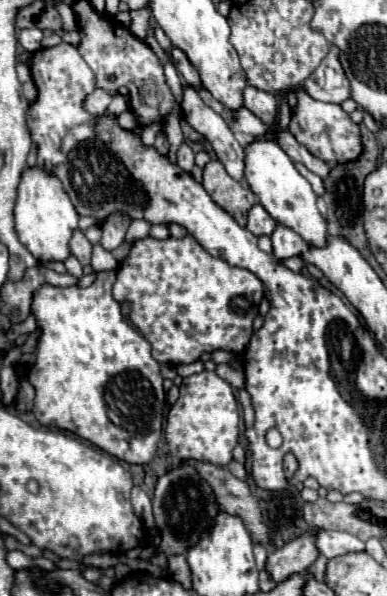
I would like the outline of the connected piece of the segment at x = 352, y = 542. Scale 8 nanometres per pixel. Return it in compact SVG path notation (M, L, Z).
M319 529L317 531L317 549L319 549L321 555L331 559L331 557L339 557L339 555L345 555L345 553L365 551L365 543L351 533Z

